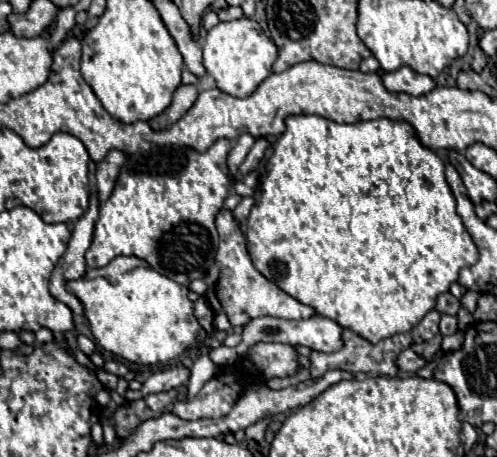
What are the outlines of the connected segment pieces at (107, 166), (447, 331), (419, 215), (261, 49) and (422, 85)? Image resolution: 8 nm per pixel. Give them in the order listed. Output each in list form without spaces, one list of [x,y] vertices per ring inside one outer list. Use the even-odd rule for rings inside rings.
[[[110,151],[108,157],[96,165],[96,193],[100,203],[108,201],[122,165],[124,165],[122,151]]]
[[[442,315],[442,319],[440,319],[440,335],[442,335],[442,337],[452,335],[452,333],[456,333],[456,329],[458,329],[456,317],[452,317],[452,315]]]
[[[290,115],[286,117],[286,131],[274,143],[274,153],[268,159],[266,171],[260,177],[260,187],[256,193],[254,207],[246,221],[246,239],[248,253],[254,267],[272,283],[276,283],[282,291],[292,295],[304,305],[316,309],[318,315],[336,321],[338,325],[356,331],[370,343],[382,341],[384,337],[392,337],[396,333],[406,333],[416,327],[422,317],[434,309],[436,297],[444,293],[456,279],[462,267],[474,265],[478,261],[478,249],[462,225],[462,219],[456,213],[456,199],[444,177],[444,161],[428,147],[420,143],[412,125],[406,121],[394,119],[374,119],[374,121],[358,121],[358,123],[336,123],[324,119],[320,115]]]
[[[240,17],[236,21],[220,21],[206,33],[202,63],[208,75],[216,79],[222,91],[234,97],[248,97],[270,75],[276,57],[278,57],[276,45],[262,31],[262,27],[254,19]]]
[[[402,67],[392,73],[384,73],[384,87],[388,91],[404,91],[408,95],[424,95],[436,87],[436,81],[428,75],[420,75],[408,67]]]

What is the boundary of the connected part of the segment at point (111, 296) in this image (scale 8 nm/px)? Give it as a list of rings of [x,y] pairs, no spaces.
[[[134,255],[114,257],[106,267],[88,269],[84,277],[76,281],[68,281],[66,287],[82,301],[94,339],[106,351],[112,351],[118,357],[124,357],[140,365],[156,365],[178,357],[192,345],[198,345],[196,335],[200,331],[200,323],[194,317],[194,303],[188,299],[188,287],[160,275],[144,259],[138,259]]]

